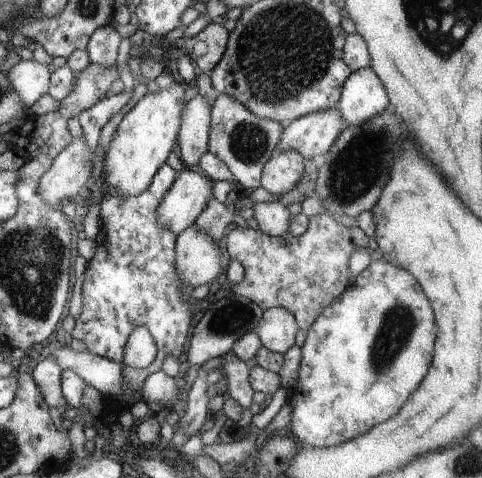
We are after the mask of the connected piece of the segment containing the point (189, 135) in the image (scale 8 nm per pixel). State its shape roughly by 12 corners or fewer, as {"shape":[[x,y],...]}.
{"shape":[[198,93],[186,105],[178,136],[185,168],[208,152],[212,103]]}

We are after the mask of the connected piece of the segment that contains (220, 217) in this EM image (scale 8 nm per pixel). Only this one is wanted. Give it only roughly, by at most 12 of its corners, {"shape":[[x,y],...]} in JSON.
{"shape":[[213,198],[193,226],[219,246],[237,212]]}

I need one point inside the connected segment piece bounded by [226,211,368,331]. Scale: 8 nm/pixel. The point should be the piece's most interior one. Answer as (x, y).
(304, 274)

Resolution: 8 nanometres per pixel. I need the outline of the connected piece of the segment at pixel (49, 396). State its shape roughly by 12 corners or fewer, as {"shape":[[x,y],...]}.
{"shape":[[52,356],[29,364],[50,408],[67,414],[63,370]]}

